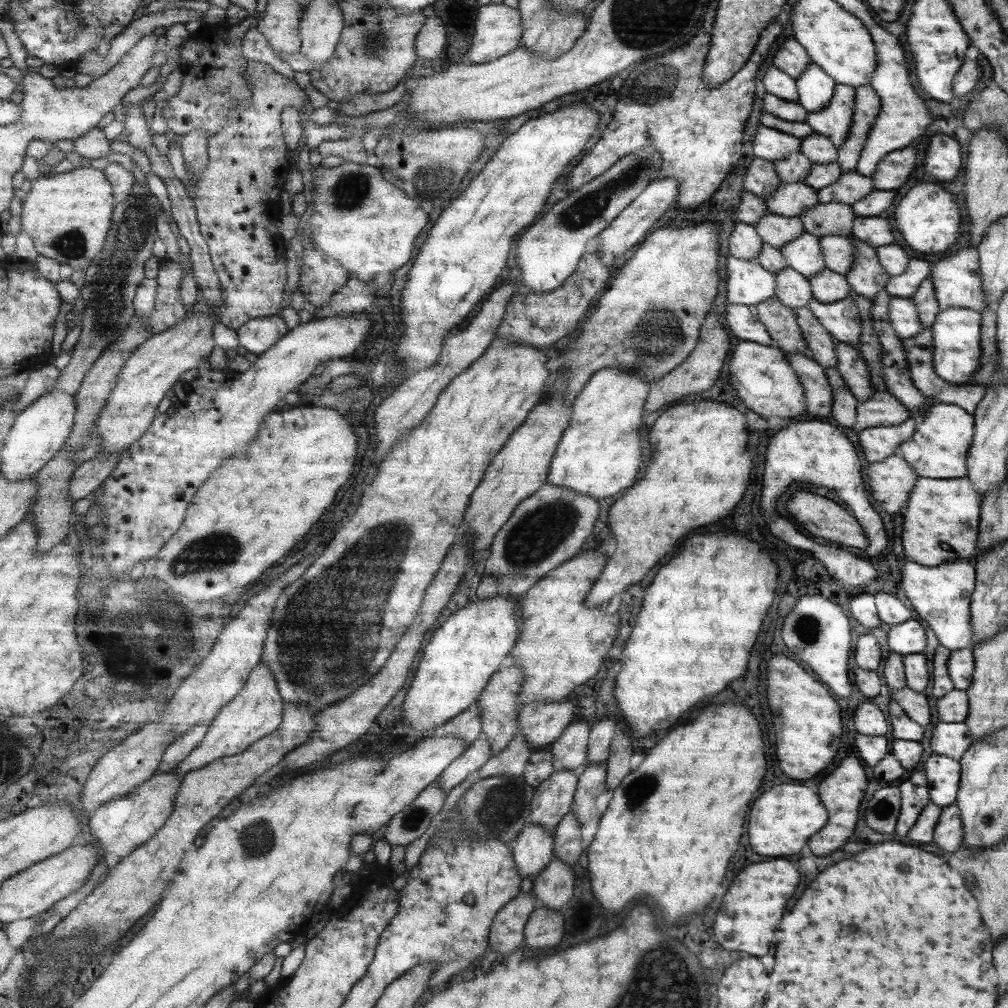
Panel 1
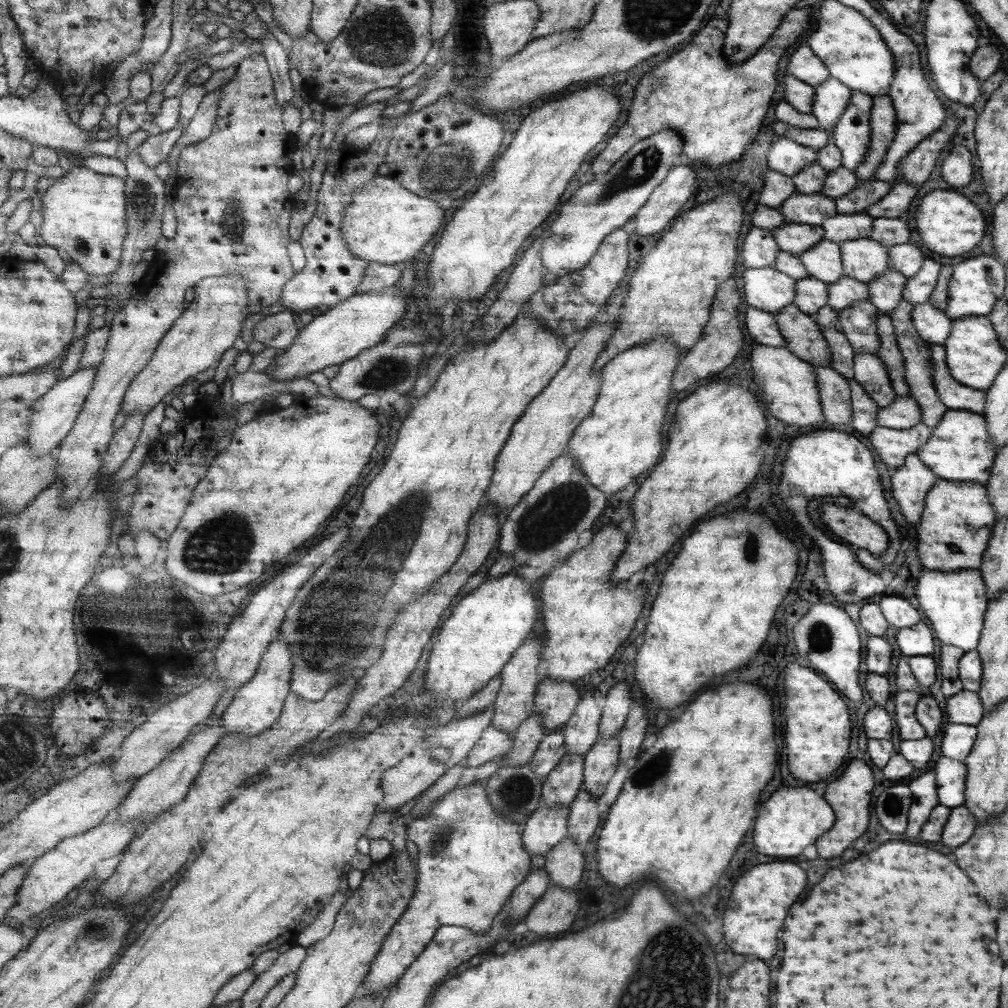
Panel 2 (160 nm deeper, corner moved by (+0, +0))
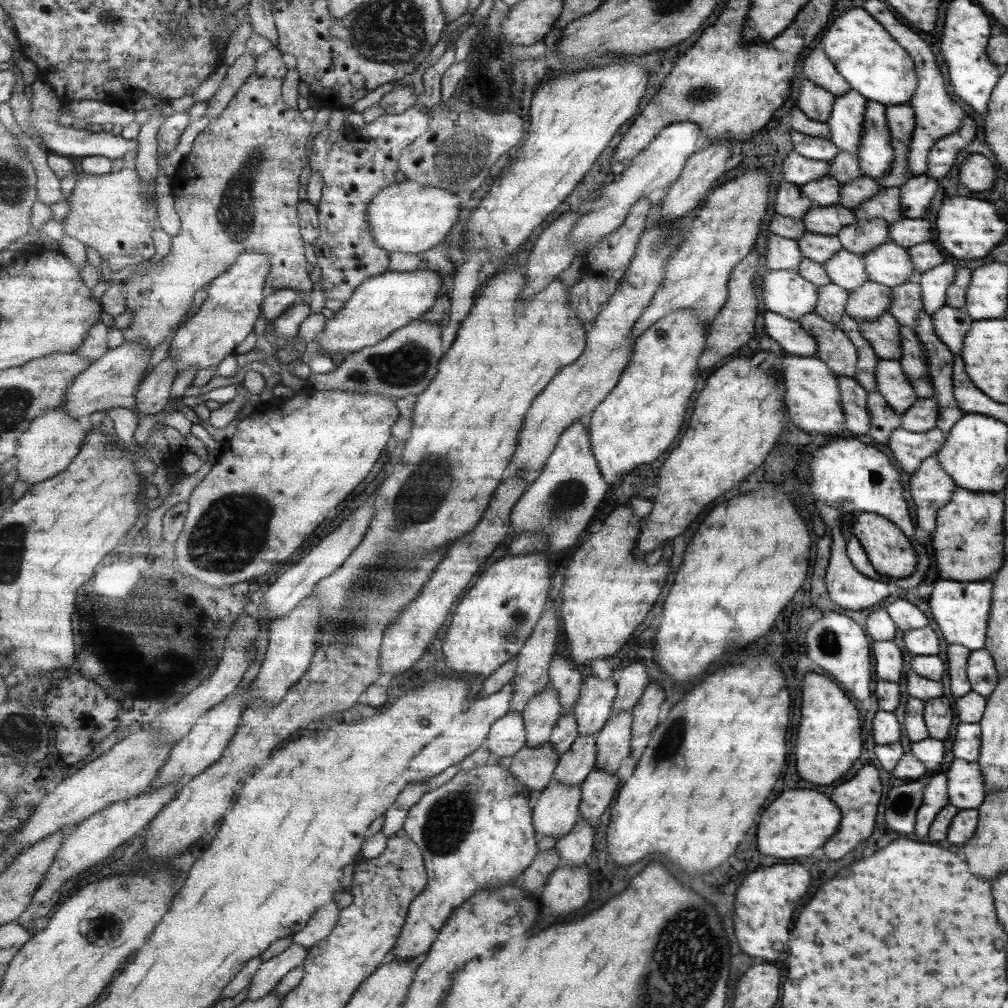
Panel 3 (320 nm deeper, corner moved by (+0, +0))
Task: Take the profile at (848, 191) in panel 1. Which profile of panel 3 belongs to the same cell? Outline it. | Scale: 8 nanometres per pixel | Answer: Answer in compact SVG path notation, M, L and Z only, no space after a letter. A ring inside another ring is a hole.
M884 188L867 202L852 208L851 212L856 220L873 220L880 218L886 223L902 219L899 206L900 188Z

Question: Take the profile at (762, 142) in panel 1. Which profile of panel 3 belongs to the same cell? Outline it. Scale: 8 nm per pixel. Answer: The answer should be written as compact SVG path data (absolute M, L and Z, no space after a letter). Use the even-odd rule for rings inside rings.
M794 150L782 160L782 180L803 186L808 182L829 176L829 165L820 160L809 160L799 156Z

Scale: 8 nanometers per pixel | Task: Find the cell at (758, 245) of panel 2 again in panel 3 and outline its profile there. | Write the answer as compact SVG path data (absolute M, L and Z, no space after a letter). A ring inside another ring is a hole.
M771 233L767 237L765 266L770 270L796 270L804 257L799 252L797 241Z

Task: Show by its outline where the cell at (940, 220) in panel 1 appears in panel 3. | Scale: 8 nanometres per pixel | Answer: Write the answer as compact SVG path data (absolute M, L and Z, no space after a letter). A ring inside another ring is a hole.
M973 195L946 198L940 204L934 225L937 230L937 240L934 238L934 244L939 244L940 248L946 250L953 258L961 258L961 260L985 258L1003 240L1007 232L1007 222L995 210L995 206Z

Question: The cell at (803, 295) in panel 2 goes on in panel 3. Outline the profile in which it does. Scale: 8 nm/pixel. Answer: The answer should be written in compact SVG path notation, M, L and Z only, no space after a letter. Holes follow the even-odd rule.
M831 282L823 286L817 286L816 291L819 296L817 297L817 304L813 313L820 315L822 319L834 325L840 324L841 317L846 314L845 305L848 302L849 292L844 287L837 286Z

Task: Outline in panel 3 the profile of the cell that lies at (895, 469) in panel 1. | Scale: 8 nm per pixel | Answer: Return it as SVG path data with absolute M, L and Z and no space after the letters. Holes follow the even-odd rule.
M929 456L909 476L909 490L915 504L917 526L930 534L935 528L937 511L949 502L957 487L943 471L935 457Z

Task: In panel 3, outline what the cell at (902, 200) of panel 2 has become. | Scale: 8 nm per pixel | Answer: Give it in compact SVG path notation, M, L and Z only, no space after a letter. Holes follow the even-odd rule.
M927 175L912 176L899 188L899 206L902 218L921 219L931 206L931 198L938 190L938 181Z

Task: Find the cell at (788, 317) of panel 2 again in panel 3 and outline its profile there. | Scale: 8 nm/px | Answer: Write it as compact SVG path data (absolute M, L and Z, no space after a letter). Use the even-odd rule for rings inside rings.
M815 313L795 320L817 341L816 356L838 376L856 379L857 353L852 340L839 326Z

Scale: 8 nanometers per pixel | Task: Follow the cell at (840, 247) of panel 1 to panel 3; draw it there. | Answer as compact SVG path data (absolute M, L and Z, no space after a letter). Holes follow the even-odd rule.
M892 240L880 244L861 258L864 259L869 281L892 288L910 279L919 279L920 273L914 269L908 251Z

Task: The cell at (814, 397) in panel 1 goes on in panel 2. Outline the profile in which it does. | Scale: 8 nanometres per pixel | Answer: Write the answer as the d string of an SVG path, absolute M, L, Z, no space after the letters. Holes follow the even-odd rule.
M813 366L820 389L821 410L826 425L851 424L852 391L844 375L831 366Z

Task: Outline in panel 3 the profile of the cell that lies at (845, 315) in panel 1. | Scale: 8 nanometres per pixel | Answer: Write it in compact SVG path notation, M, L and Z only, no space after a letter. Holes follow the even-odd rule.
M889 313L882 314L877 320L861 324L863 338L869 341L871 348L881 360L900 360L899 329L900 323Z

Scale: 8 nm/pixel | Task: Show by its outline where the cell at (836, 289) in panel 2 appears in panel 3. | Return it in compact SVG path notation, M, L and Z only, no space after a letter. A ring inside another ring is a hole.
M868 280L848 293L846 314L860 324L877 320L888 312L892 297L892 288Z

